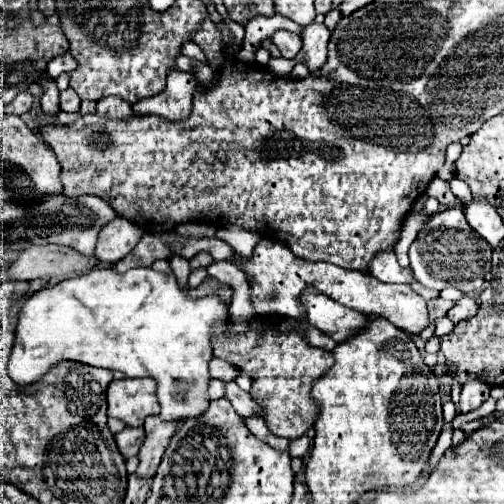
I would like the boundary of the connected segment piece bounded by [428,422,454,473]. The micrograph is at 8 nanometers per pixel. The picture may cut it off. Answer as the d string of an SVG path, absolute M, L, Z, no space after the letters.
M446 422L444 424L444 428L440 433L440 436L437 440L435 447L433 448L431 455L428 460L428 472L432 472L434 468L436 468L440 458L452 446L452 424L450 422Z

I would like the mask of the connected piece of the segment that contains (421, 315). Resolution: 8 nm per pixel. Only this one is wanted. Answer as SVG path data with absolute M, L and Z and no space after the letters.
M260 240L254 248L254 256L250 260L242 258L242 270L254 278L252 284L252 304L256 314L266 316L266 314L282 314L290 318L302 318L304 310L298 304L300 292L308 286L314 284L318 292L326 294L328 298L336 300L342 306L354 308L362 314L374 314L390 320L394 326L404 330L406 334L420 334L428 324L428 308L426 300L418 296L410 286L406 284L386 284L378 282L378 278L370 274L360 274L358 270L348 270L340 268L328 262L306 262L298 260L290 248L284 242L278 240Z

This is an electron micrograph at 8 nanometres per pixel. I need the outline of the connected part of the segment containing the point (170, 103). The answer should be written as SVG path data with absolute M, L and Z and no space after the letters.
M172 70L166 78L166 90L132 106L134 114L160 114L170 120L182 120L190 114L192 92L198 86L190 72Z

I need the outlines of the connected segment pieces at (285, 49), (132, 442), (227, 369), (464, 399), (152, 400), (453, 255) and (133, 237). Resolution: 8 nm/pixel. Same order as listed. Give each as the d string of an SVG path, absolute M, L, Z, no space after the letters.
M276 30L270 40L278 46L278 50L282 52L282 58L294 58L302 46L300 36L292 34L288 30Z
M124 428L122 432L118 432L114 436L114 440L116 440L118 450L124 458L136 456L142 442L144 442L144 428Z
M213 357L209 362L209 371L212 378L224 380L224 382L230 382L230 380L234 380L240 374L240 370L234 364L217 357Z
M480 380L466 382L462 386L460 402L456 406L456 416L458 414L468 414L468 412L480 408L482 402L488 400L488 392L490 392L490 384L486 384L486 382L480 382Z
M122 378L108 386L108 416L126 422L128 426L142 426L146 416L158 414L156 382L152 378Z
M460 206L446 208L442 212L436 212L420 230L414 244L410 246L410 268L414 272L414 278L434 290L442 290L446 286L454 286L464 294L472 294L484 284L486 272L490 272L490 260L492 260L492 248L486 244L474 230L470 230L464 210Z
M114 218L108 222L100 234L96 244L96 258L102 262L118 262L122 260L142 238L142 230L126 218Z

